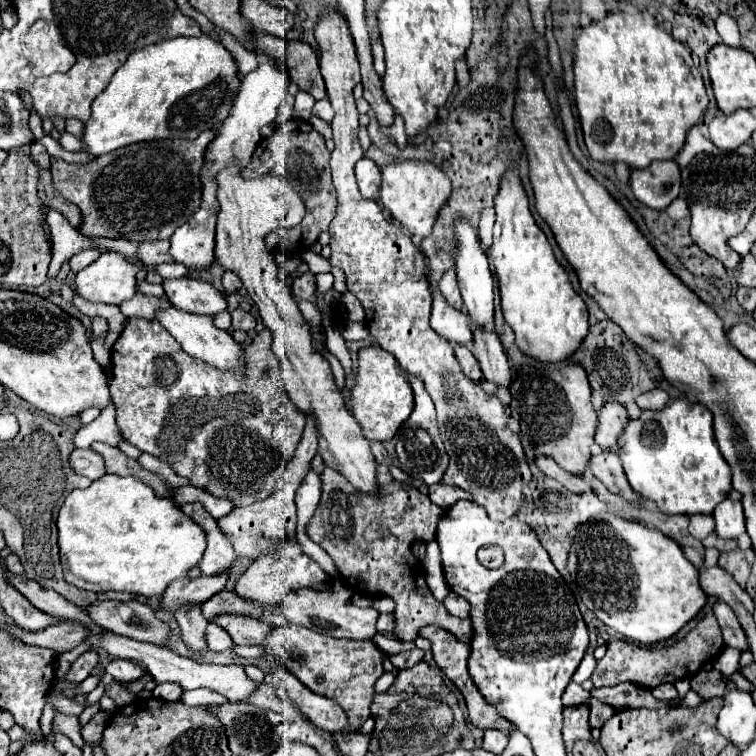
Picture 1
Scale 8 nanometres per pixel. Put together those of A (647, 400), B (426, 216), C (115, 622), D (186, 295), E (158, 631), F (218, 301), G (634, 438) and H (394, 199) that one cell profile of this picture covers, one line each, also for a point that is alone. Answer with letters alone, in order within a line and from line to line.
A
B H
C E
D F
G

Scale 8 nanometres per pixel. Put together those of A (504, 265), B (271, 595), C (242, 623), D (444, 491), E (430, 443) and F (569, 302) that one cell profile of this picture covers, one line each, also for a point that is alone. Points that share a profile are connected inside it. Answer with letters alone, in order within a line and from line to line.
A F
B
C
D
E

